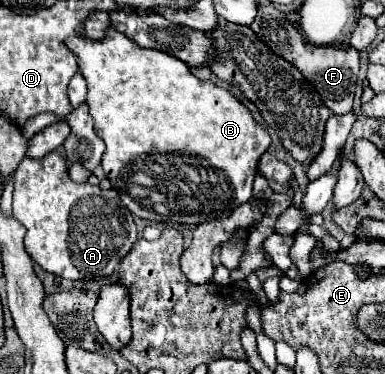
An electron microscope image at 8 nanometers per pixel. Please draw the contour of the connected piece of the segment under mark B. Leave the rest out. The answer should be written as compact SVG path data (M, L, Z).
M107 29L101 41L69 37L67 47L75 53L79 73L87 81L89 115L95 121L95 133L105 143L105 177L135 217L197 225L209 219L223 219L253 197L257 163L269 149L271 137L227 89L211 81L199 81L183 61L167 57L167 53L155 53L155 49L143 49L113 29Z

